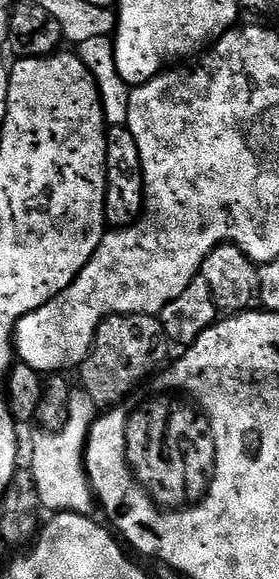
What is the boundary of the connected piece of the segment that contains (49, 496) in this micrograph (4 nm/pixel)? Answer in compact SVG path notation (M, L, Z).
M73 390L69 393L67 422L63 422L57 432L38 431L38 436L33 440L33 449L29 452L27 468L33 474L42 509L53 514L74 512L80 516L94 515L95 497L89 484L89 475L85 472L85 444L89 441L89 431L98 420L99 406L91 394L84 390Z

